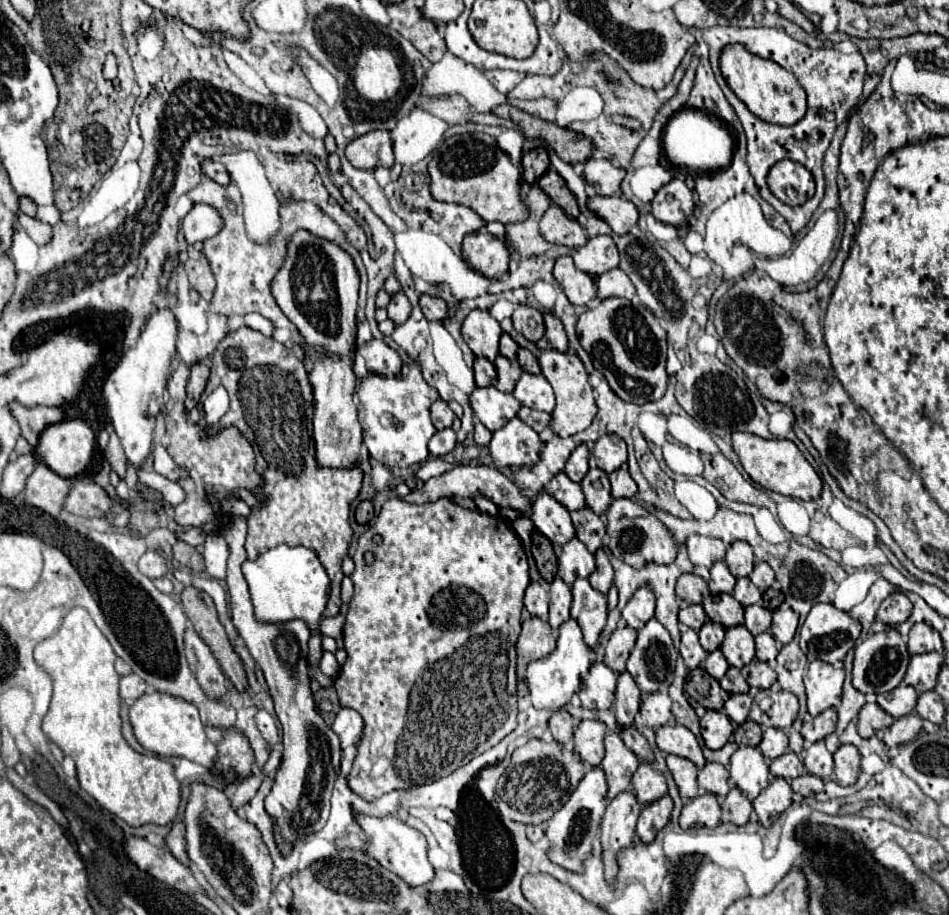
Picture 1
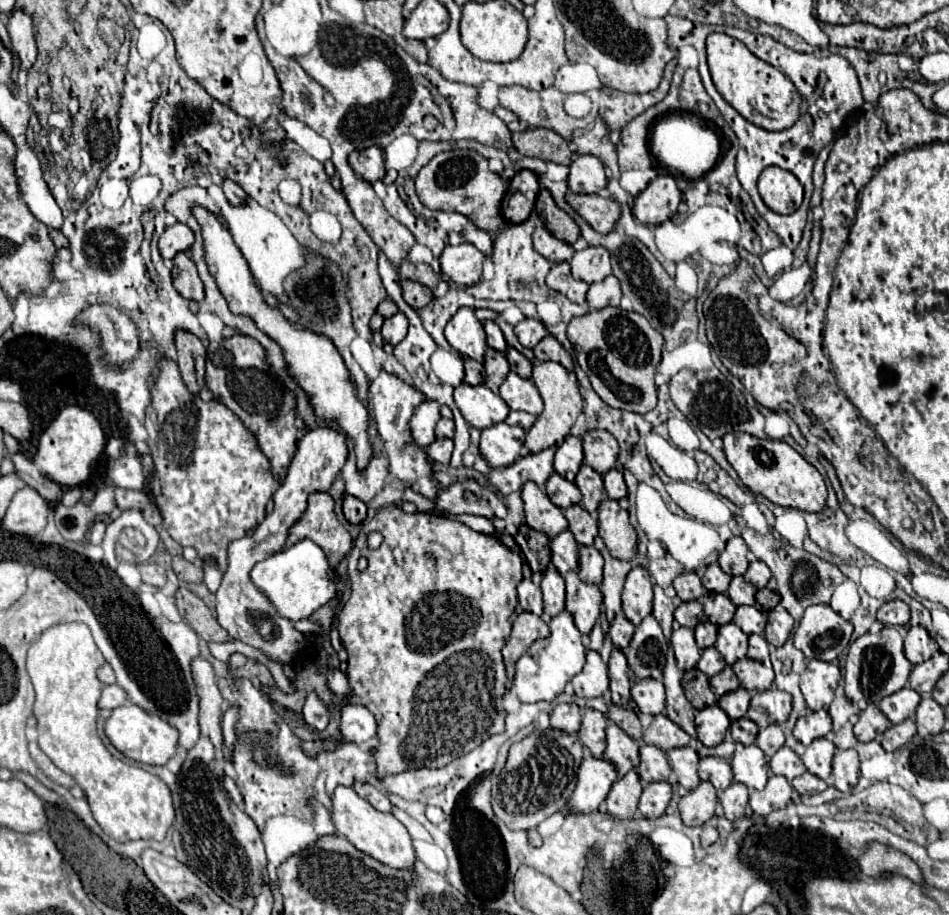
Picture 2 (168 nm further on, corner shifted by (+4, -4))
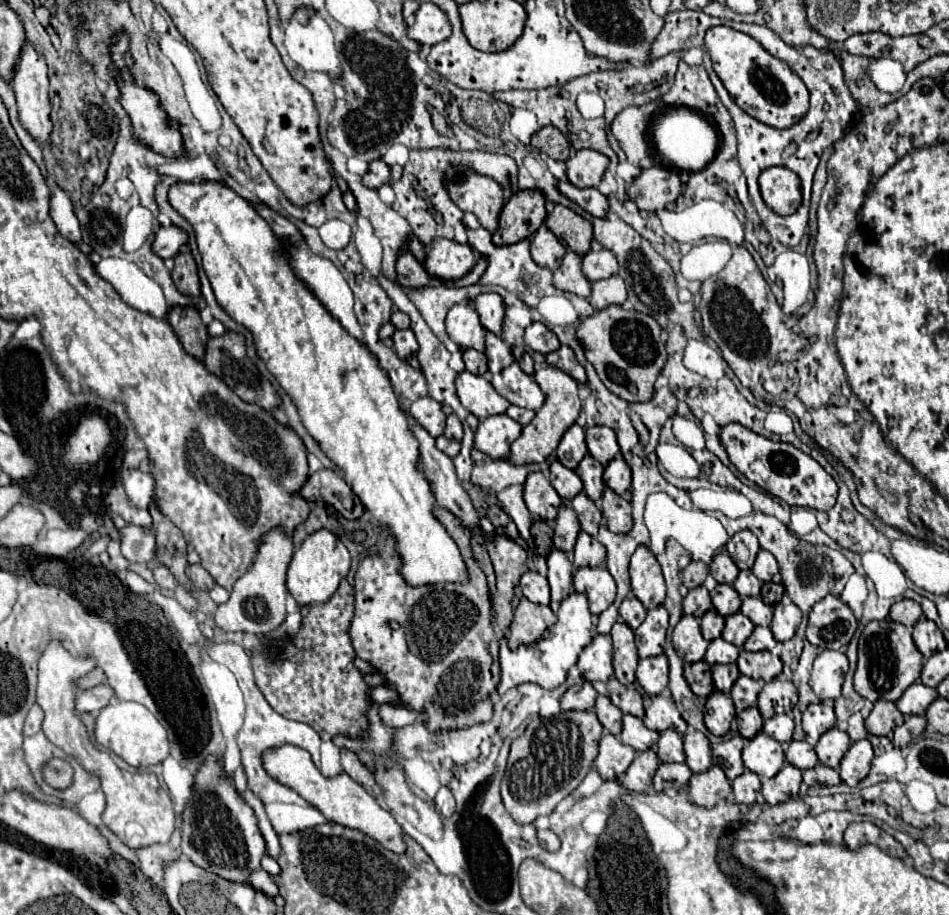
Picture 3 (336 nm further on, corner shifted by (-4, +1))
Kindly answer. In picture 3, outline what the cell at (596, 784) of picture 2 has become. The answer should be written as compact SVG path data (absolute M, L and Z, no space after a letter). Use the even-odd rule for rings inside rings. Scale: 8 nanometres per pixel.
M604 733L600 737L600 753L594 761L594 769L604 779L616 779L616 771L624 771L632 763L636 751L630 745L624 745L616 735Z

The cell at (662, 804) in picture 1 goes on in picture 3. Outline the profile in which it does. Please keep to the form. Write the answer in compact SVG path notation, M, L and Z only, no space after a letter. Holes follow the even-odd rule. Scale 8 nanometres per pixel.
M662 763L654 775L654 789L664 791L668 787L680 789L682 785L688 783L692 771L688 769L686 763Z

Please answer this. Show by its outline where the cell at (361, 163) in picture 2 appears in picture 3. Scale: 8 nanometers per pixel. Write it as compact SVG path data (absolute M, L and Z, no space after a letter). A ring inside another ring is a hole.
M382 159L372 161L368 173L362 177L362 185L366 185L368 189L378 189L380 185L390 181L390 167L384 165Z

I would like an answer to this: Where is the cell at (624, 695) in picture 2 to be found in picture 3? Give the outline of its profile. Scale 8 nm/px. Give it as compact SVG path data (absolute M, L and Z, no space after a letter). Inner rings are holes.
M618 621L612 631L612 641L614 641L614 677L624 683L624 685L634 685L636 677L636 665L638 665L638 653L636 653L636 645L634 645L634 633L632 629Z

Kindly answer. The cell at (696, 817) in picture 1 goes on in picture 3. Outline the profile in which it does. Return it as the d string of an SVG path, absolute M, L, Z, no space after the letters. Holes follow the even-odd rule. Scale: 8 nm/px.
M712 765L704 773L694 773L690 777L690 791L688 797L692 803L700 807L712 807L720 799L726 799L732 793L730 781L726 779L724 771L718 765Z

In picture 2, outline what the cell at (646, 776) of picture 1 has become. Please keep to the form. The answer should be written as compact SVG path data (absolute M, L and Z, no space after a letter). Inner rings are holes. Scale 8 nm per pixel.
M642 744L640 746L640 766L638 766L638 776L642 784L648 782L666 782L670 776L670 764L666 760L666 754L656 748Z

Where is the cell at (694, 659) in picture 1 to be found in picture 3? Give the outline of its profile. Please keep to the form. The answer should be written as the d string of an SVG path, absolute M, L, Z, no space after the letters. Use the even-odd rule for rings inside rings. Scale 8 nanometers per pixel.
M684 615L680 623L674 627L672 643L676 653L686 663L696 663L704 659L704 653L708 649L708 641L700 633L700 619L692 615Z

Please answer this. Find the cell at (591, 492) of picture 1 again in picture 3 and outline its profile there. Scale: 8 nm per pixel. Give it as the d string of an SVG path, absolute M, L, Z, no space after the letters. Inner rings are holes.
M584 455L584 459L576 467L576 473L584 483L584 493L592 501L600 503L600 497L602 497L602 491L604 491L604 481L602 481L604 467L602 467L602 463L598 463L592 455Z

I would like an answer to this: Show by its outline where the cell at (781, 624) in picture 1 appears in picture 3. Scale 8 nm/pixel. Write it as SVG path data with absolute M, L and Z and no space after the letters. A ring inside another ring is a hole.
M784 601L774 605L774 619L770 623L770 629L774 633L776 641L788 641L794 637L798 625L800 625L802 613L792 601Z

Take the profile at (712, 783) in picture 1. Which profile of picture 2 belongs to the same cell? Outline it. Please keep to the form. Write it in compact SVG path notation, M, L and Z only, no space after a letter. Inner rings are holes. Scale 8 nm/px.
M714 756L700 758L698 776L700 780L712 782L716 790L724 790L732 784L732 768L730 768L730 762L724 758L714 758Z

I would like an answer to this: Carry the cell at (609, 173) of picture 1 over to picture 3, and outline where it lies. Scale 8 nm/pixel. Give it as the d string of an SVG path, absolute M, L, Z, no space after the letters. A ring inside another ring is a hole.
M580 149L566 159L568 181L576 187L598 187L608 167L608 157L592 149Z

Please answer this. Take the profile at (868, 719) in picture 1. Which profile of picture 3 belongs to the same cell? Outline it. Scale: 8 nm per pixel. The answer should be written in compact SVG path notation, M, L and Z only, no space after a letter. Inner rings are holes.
M876 701L872 713L866 719L866 729L872 735L890 735L902 723L904 715L892 701Z

